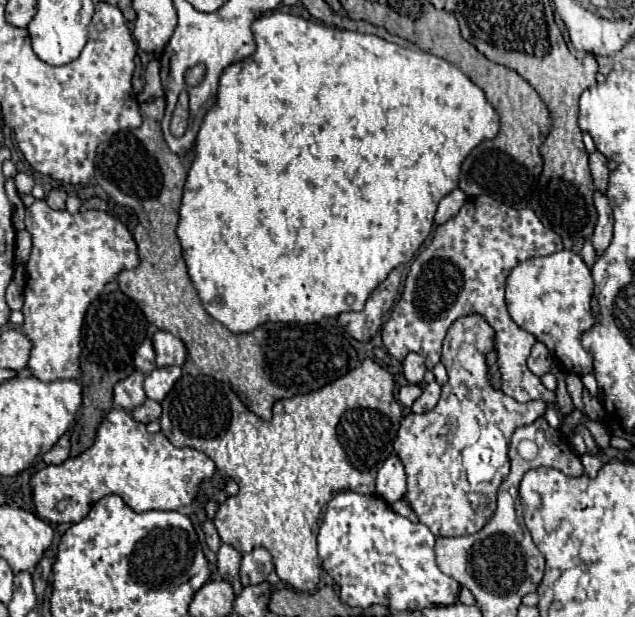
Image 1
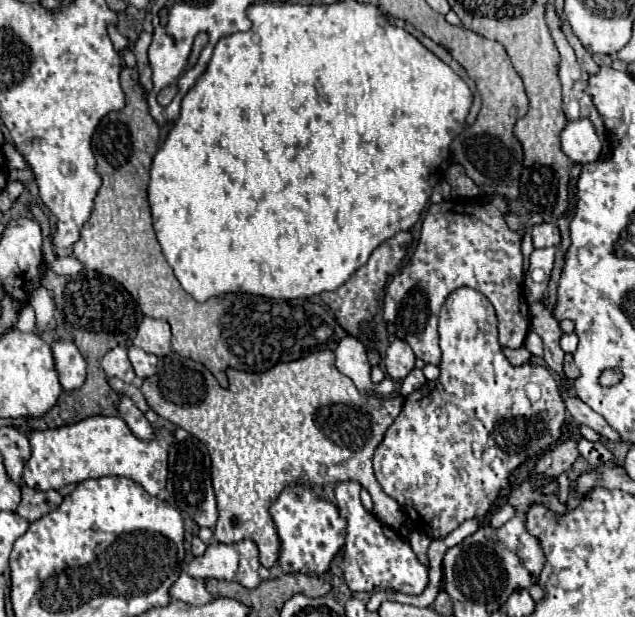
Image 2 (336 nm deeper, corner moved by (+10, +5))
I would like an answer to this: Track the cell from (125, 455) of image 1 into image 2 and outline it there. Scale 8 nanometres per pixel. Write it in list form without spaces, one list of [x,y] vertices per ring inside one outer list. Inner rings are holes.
[[[93,416],[61,428],[31,430],[27,438],[31,444],[31,458],[25,462],[23,482],[29,488],[59,490],[65,484],[103,476],[131,478],[153,496],[157,496],[157,492],[165,488],[167,452],[173,444],[173,432],[165,428],[155,428],[155,438],[143,442],[133,436],[129,426],[121,418]]]

